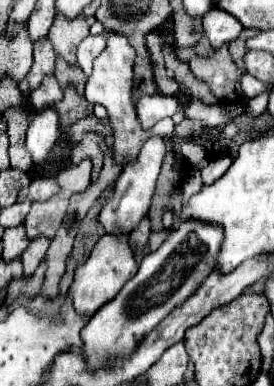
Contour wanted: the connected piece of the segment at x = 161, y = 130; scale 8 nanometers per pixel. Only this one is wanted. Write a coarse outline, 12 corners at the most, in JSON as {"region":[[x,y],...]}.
{"region":[[105,32],[85,86],[107,108],[113,160],[129,164],[151,136],[173,137],[164,118],[143,130],[133,108],[135,50]]}

